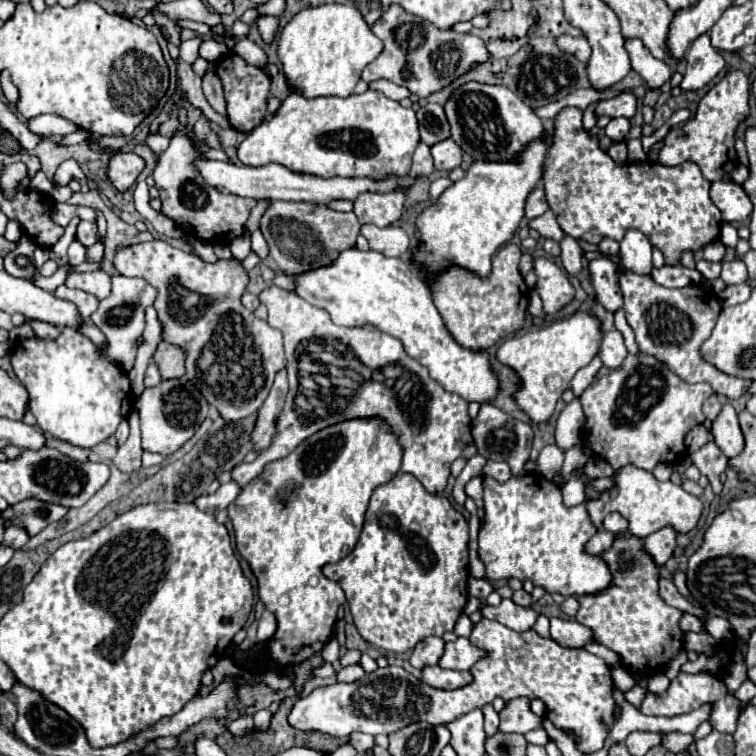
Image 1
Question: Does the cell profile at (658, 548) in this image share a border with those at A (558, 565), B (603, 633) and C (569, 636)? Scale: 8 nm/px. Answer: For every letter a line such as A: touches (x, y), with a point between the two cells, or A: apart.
A: apart
B: touches (649, 555)
C: apart

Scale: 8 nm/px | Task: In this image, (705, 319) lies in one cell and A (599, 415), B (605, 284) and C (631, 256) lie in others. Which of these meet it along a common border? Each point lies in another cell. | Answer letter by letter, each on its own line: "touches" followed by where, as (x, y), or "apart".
A: touches (676, 373)
B: touches (620, 289)
C: touches (635, 273)

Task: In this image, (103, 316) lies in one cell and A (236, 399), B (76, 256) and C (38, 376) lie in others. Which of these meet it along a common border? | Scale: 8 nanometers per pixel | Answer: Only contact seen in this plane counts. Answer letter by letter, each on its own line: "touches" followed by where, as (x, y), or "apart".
A: touches (146, 281)
B: apart
C: touches (112, 362)

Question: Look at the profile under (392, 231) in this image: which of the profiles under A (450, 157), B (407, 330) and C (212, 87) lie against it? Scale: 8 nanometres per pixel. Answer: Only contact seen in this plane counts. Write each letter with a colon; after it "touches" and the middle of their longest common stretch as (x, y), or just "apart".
A: apart
B: touches (386, 255)
C: apart

